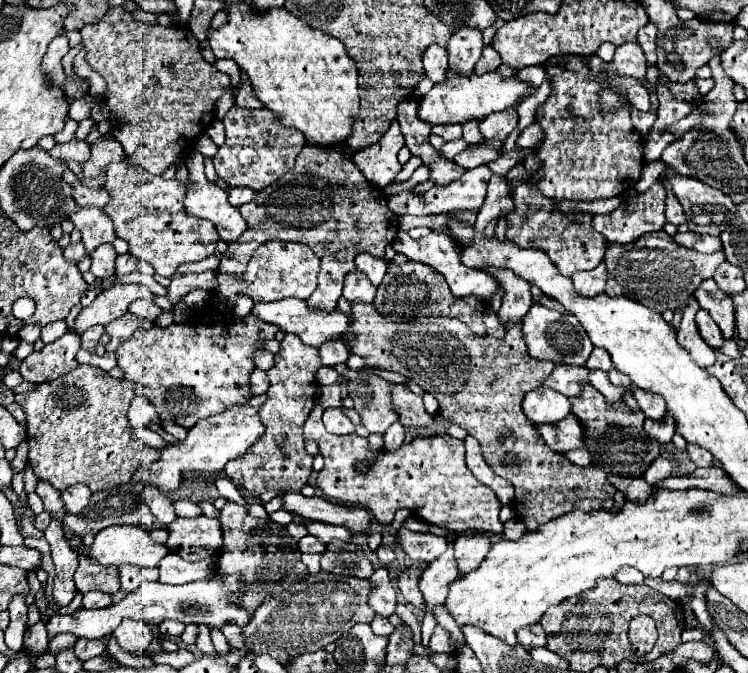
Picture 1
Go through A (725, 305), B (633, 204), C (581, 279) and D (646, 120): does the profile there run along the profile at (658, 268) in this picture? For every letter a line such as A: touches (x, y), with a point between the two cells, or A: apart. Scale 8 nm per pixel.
A: touches (701, 282)
B: touches (635, 240)
C: touches (607, 275)
D: apart

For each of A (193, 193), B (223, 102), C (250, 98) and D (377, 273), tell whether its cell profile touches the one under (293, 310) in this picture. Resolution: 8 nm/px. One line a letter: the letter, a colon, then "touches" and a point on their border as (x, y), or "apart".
A: apart
B: apart
C: apart
D: apart

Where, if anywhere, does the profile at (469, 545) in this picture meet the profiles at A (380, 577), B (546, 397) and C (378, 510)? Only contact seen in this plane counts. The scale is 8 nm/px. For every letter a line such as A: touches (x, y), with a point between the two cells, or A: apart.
A: apart
B: apart
C: touches (479, 532)

